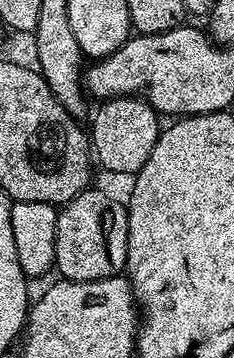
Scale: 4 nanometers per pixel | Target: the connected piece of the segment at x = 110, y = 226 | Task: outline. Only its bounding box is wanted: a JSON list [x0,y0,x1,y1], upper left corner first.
[55,187,129,281]

